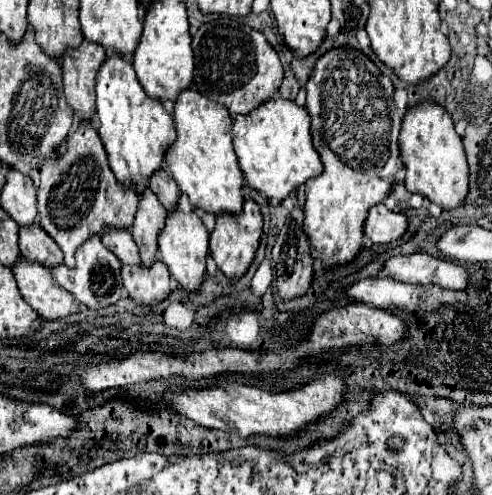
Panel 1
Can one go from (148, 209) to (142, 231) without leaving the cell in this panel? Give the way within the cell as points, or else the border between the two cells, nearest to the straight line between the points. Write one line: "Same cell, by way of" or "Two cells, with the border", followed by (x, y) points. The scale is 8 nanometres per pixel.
Same cell, by way of (143, 221)

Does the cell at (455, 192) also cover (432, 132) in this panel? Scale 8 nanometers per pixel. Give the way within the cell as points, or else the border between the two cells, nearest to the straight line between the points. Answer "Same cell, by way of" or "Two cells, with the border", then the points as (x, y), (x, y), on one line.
Same cell, by way of (454, 193)

